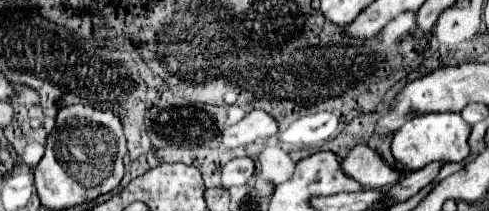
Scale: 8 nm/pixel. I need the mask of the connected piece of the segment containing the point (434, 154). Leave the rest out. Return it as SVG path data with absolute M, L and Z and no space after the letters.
M429 113L417 115L407 121L399 131L393 133L391 153L397 163L407 169L425 167L431 161L463 161L469 155L469 137L471 125L467 125L459 113Z

